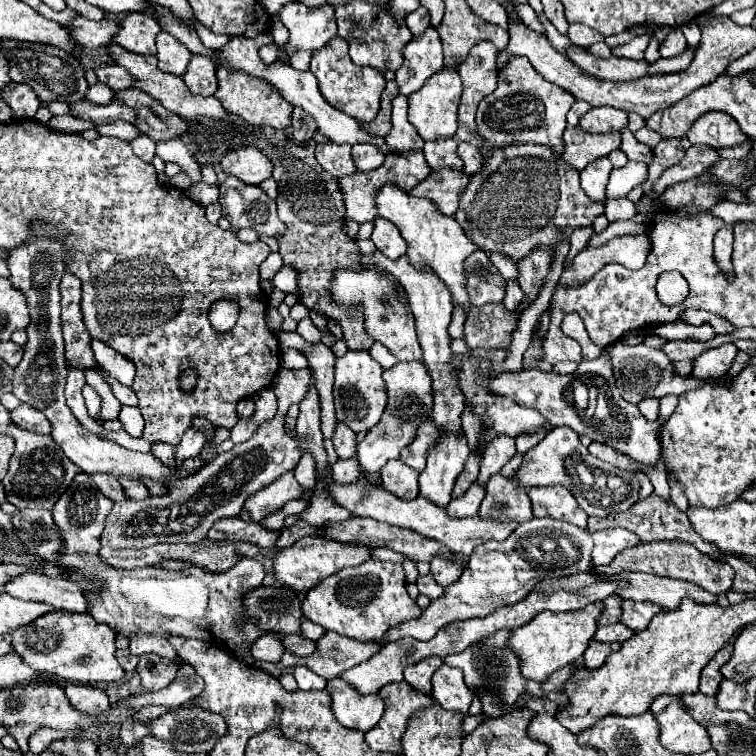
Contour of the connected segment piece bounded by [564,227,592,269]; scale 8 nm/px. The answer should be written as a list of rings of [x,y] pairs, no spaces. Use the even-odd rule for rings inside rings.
[[[584,227],[584,229],[576,229],[574,233],[572,233],[572,239],[570,239],[570,251],[568,251],[568,255],[566,255],[566,259],[564,259],[564,269],[566,267],[570,267],[572,265],[572,261],[574,261],[574,257],[588,245],[588,241],[590,241],[590,237],[592,237],[592,227]]]

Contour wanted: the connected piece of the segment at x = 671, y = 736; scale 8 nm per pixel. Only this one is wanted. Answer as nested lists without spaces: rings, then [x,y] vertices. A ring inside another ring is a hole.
[[[660,695],[650,711],[660,723],[660,743],[674,753],[704,753],[710,749],[706,727],[692,719],[678,697]]]

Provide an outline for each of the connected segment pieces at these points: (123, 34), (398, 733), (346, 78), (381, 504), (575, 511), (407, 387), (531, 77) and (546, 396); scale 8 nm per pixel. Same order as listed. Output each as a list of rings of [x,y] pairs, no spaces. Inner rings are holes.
[[[128,13],[122,19],[118,33],[114,35],[114,43],[118,43],[120,47],[132,53],[156,55],[154,39],[158,33],[160,33],[160,25],[156,23],[156,19],[152,19],[150,15]]]
[[[404,681],[384,685],[380,691],[380,697],[386,703],[386,711],[380,723],[366,733],[366,743],[374,751],[402,753],[400,739],[404,735],[404,727],[408,725],[408,715],[414,709],[434,703],[434,699],[430,695],[426,697],[424,693],[418,693],[416,689],[408,687],[408,683]]]
[[[334,37],[334,39],[330,39],[330,41],[326,43],[324,49],[316,51],[316,53],[312,55],[312,61],[310,61],[310,71],[312,71],[312,73],[316,75],[316,79],[318,79],[322,97],[324,97],[334,109],[338,109],[338,111],[342,111],[342,113],[354,117],[354,119],[360,121],[360,123],[370,123],[370,121],[376,117],[376,113],[378,113],[378,109],[380,109],[380,95],[382,95],[382,91],[384,91],[384,87],[386,87],[386,79],[384,79],[384,75],[382,75],[380,71],[372,71],[372,67],[358,67],[358,65],[354,65],[352,59],[350,59],[350,55],[348,55],[348,43],[346,43],[344,39]]]
[[[328,479],[330,483],[330,493],[332,497],[346,507],[348,511],[352,511],[354,515],[360,517],[370,517],[382,523],[390,523],[396,527],[412,527],[414,531],[420,531],[422,535],[428,535],[428,539],[436,539],[440,543],[444,543],[452,553],[458,553],[462,557],[470,557],[474,547],[480,543],[486,543],[490,539],[494,541],[504,541],[516,527],[516,521],[492,521],[492,519],[480,519],[478,515],[474,517],[464,517],[464,519],[456,519],[450,517],[446,513],[446,507],[440,507],[424,497],[416,497],[412,501],[404,501],[392,493],[388,493],[384,487],[372,487],[368,483],[350,483],[350,485],[336,485],[336,481]]]
[[[564,485],[530,487],[528,497],[532,501],[534,517],[552,517],[586,529],[588,515]]]
[[[396,363],[388,371],[384,371],[384,383],[388,393],[388,403],[384,415],[372,431],[366,433],[362,443],[358,445],[358,461],[368,473],[378,473],[388,461],[400,459],[400,451],[416,439],[418,425],[430,419],[432,413],[432,379],[428,379],[428,371],[424,363]]]
[[[512,57],[508,67],[498,73],[498,87],[492,95],[484,97],[478,107],[476,123],[478,131],[490,143],[538,143],[554,149],[556,153],[564,151],[562,133],[566,129],[566,113],[574,105],[574,95],[548,83],[542,75],[536,75],[536,69],[528,59]]]
[[[604,353],[600,359],[580,363],[572,375],[532,369],[520,373],[502,373],[498,377],[480,381],[488,389],[494,389],[494,393],[510,397],[518,405],[540,411],[554,427],[572,427],[578,435],[588,435],[592,441],[608,443],[612,449],[630,455],[644,465],[654,465],[660,457],[660,421],[648,421],[636,405],[620,397],[608,353]]]

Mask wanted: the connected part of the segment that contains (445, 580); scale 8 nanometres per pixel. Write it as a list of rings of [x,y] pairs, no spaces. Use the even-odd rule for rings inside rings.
[[[444,557],[432,559],[432,571],[430,573],[436,579],[436,583],[442,587],[448,587],[448,583],[454,583],[460,577],[460,571],[464,571],[464,567],[458,561],[450,561]]]

